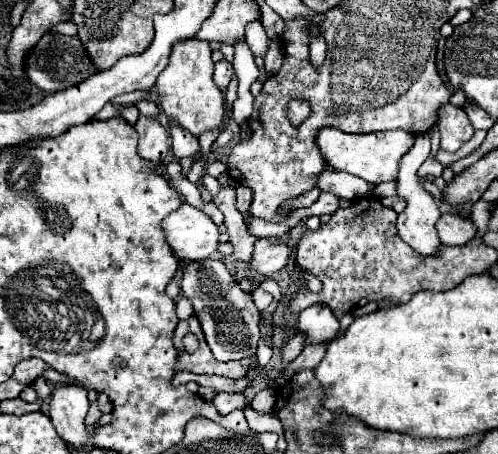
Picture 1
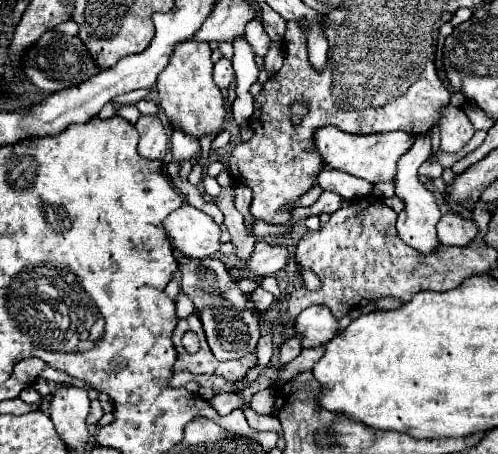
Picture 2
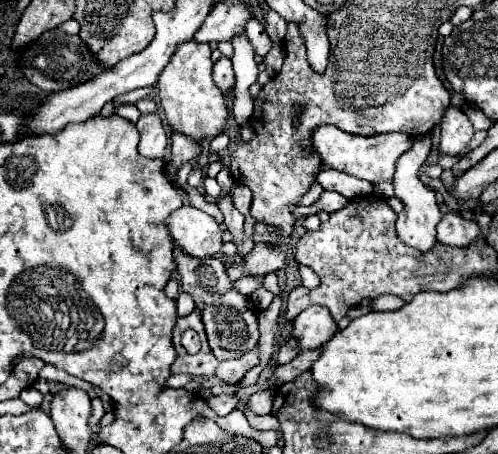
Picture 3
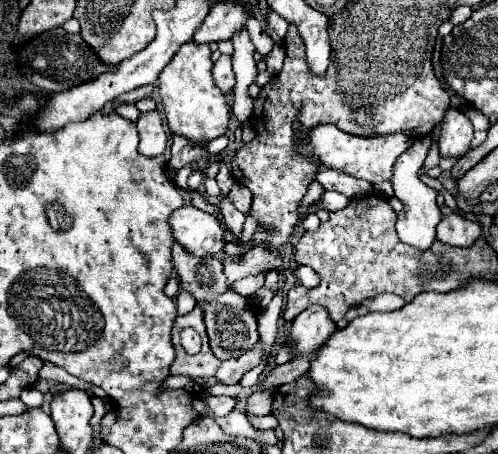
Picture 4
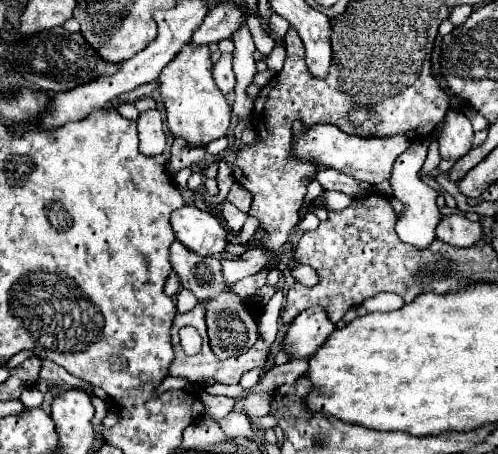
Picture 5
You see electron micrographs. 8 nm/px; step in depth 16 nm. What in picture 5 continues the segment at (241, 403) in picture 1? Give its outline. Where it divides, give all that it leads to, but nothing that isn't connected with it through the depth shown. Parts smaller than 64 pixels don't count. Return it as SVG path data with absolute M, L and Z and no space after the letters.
M204 394L202 396L202 404L206 408L206 414L212 420L220 420L220 418L224 418L232 410L234 400L232 398L226 398L226 396L210 396L210 394Z

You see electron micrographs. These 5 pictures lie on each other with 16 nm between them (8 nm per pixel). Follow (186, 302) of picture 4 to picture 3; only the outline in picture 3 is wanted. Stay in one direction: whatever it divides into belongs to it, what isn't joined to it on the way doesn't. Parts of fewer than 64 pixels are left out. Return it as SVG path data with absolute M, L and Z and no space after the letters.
M180 292L178 298L176 298L176 304L178 304L178 316L184 316L184 314L190 314L194 310L194 302L192 302L192 296L188 296L186 292Z

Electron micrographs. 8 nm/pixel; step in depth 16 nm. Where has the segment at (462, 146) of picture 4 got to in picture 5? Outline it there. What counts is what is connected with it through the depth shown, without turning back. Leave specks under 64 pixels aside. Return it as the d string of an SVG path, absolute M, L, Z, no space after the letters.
M448 110L438 138L442 160L452 160L452 162L460 160L462 156L466 156L466 152L472 150L472 140L474 140L474 130L470 120L456 110Z

